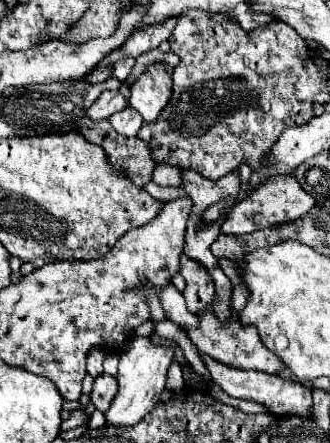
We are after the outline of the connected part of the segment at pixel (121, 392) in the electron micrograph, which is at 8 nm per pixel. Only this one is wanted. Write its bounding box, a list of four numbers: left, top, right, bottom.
[104,336,172,426]

